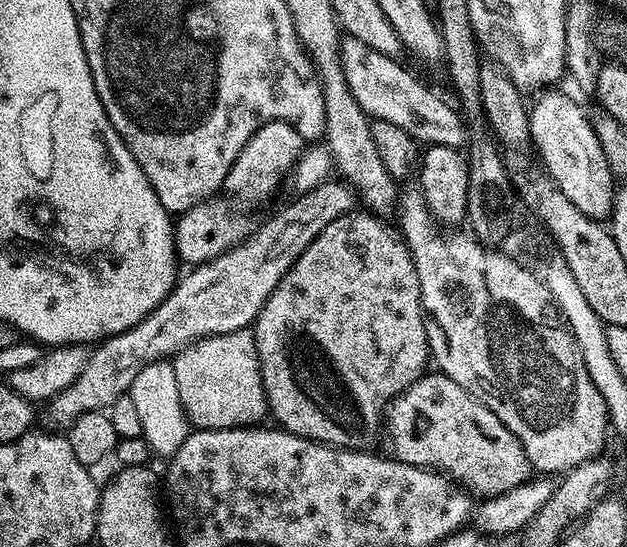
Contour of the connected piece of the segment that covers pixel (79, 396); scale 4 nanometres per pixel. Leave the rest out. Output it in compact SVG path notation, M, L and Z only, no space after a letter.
M338 177L327 179L326 182L316 185L316 189L301 192L297 198L295 203L288 204L283 211L276 212L271 219L260 224L258 231L253 230L237 247L233 247L212 261L197 264L193 269L187 270L190 272L187 275L185 272L179 278L165 301L152 313L148 313L148 317L144 317L137 325L129 327L127 331L121 331L119 335L101 340L89 352L78 380L49 400L50 419L55 423L53 426L66 429L85 411L106 411L118 398L129 392L132 381L136 381L136 373L140 373L140 369L144 369L149 363L169 360L185 349L189 343L195 343L197 339L247 330L260 313L264 301L268 301L272 289L280 285L284 273L292 269L300 253L304 253L304 249L308 249L308 245L316 241L316 237L329 223L351 214L360 203L354 188Z

